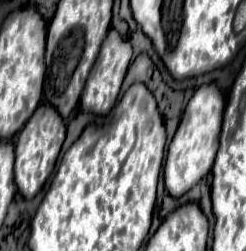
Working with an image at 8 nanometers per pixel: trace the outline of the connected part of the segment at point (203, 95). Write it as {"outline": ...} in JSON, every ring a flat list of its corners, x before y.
{"outline":[[217,83,199,85,195,93,191,95,181,123,169,143,167,149,167,161,165,161,165,187,169,195,181,197,185,191,189,191,201,177,205,177,211,167,213,159,219,147,219,133,221,133,221,121,223,121,223,109,225,109,225,97,219,91]]}

